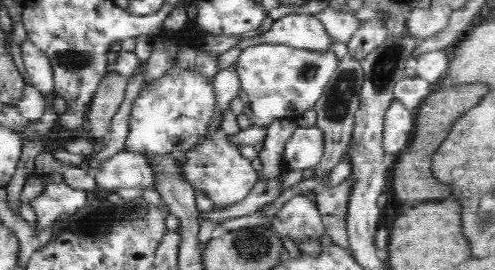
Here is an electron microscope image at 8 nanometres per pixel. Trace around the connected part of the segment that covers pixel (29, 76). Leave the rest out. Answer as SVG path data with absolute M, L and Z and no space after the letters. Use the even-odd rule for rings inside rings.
M26 39L19 48L19 57L26 79L44 95L53 95L53 68L44 52Z

